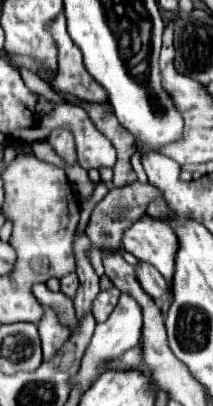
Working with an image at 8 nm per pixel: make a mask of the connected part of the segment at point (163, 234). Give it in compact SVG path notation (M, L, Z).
M149 216L139 218L123 234L123 250L129 250L139 260L153 264L171 286L173 258L177 256L177 236L169 226L165 226L165 222Z

